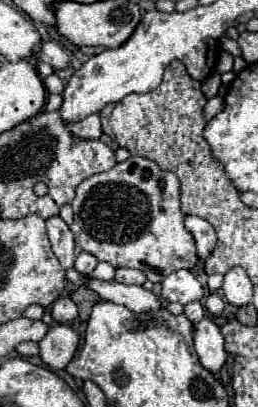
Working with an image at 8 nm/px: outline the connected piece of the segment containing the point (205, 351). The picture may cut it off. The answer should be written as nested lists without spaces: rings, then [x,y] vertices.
[[[210,315],[194,325],[194,347],[196,347],[200,363],[212,373],[218,373],[228,359],[224,351],[222,331],[216,325],[214,317]]]

